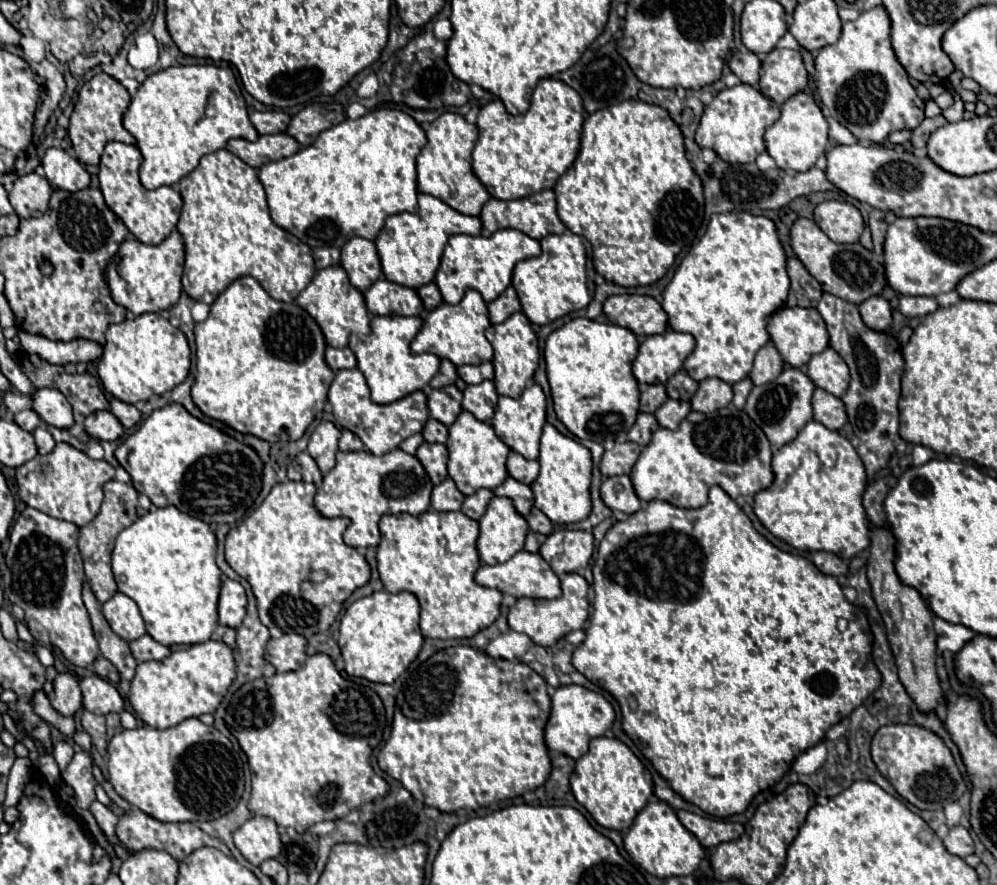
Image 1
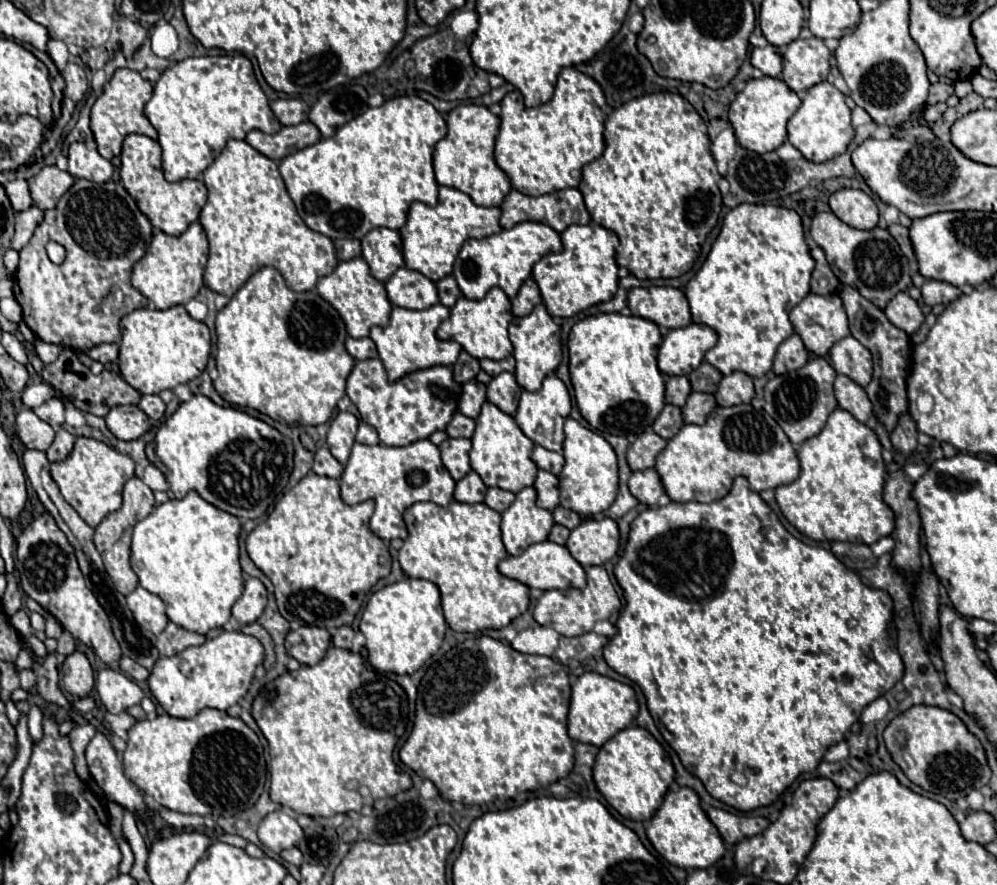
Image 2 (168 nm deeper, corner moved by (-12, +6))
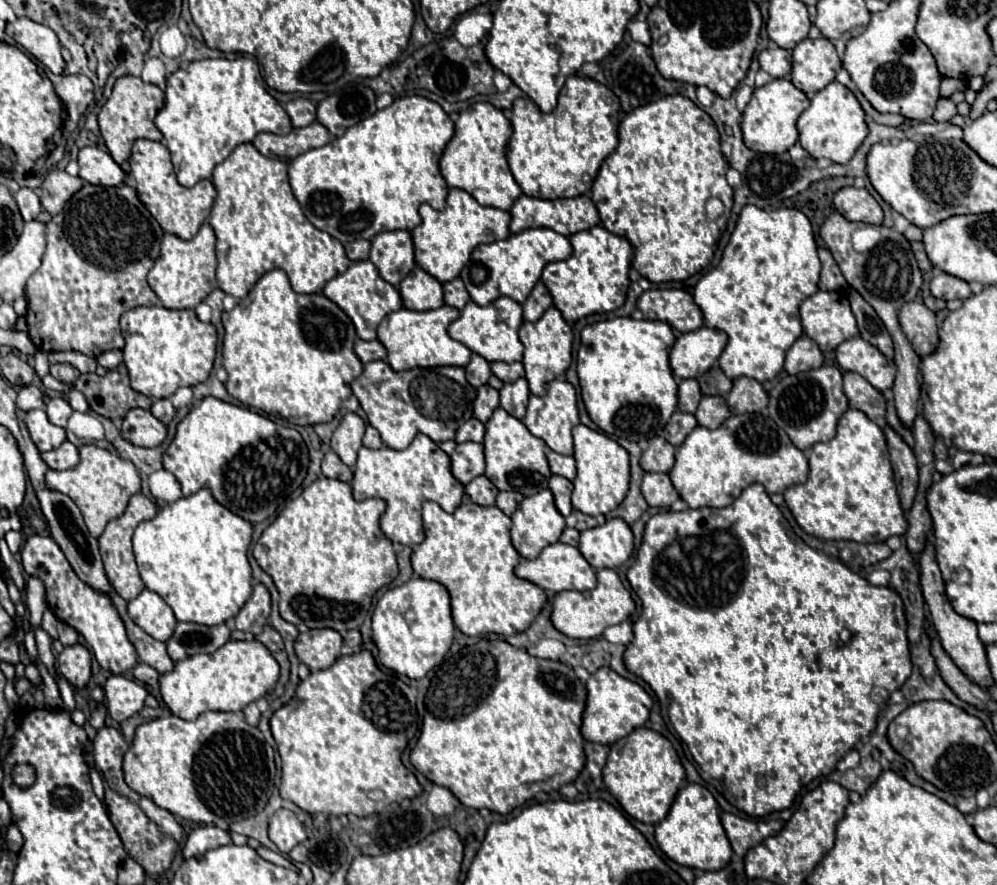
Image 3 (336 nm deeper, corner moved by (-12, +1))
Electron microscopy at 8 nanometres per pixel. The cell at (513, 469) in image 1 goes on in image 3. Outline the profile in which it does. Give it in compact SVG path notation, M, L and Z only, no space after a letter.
M552 449L546 451L548 461L550 461L550 469L554 475L562 475L566 479L574 479L576 477L576 461L574 457L566 457L560 453L554 453Z

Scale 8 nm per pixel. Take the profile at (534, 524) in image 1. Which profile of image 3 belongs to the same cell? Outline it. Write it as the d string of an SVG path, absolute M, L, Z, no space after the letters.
M574 509L572 515L566 519L566 525L574 527L578 531L584 531L584 529L590 529L590 527L598 527L600 523L598 523L598 519L590 517L590 515L584 515L584 513L580 513L580 511Z

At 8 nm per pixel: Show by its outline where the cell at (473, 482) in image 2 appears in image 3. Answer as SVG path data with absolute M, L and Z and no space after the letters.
M484 475L472 479L464 489L472 503L478 503L478 505L494 505L496 503L498 489Z

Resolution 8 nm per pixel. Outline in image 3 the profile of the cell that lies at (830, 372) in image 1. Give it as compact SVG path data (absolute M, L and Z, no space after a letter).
M852 337L836 349L836 359L842 369L864 375L876 389L888 391L894 385L896 363L884 357L874 345L862 337Z

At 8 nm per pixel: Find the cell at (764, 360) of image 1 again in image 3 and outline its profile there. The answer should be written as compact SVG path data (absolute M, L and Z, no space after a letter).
M802 335L786 353L786 363L784 369L790 375L796 375L800 371L810 371L816 367L822 367L824 363L824 355L820 351L820 347L806 335Z

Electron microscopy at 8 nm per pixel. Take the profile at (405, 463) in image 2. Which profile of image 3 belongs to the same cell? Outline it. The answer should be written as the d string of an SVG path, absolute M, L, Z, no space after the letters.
M422 433L416 435L414 441L404 451L396 451L386 445L380 449L362 447L358 451L352 489L356 501L380 497L388 503L388 509L380 519L380 527L390 541L402 545L418 545L424 541L422 527L424 501L436 501L438 505L444 507L444 511L454 513L454 509L464 499L464 485L450 471L450 455L444 453L438 447L438 443L434 443L430 437Z

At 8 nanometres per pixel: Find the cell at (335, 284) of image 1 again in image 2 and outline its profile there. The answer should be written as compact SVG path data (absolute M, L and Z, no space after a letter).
M352 258L348 262L340 262L332 274L318 280L316 290L328 304L332 304L336 308L336 312L340 314L340 318L346 324L346 332L352 338L364 338L364 336L368 336L372 326L388 324L388 314L392 310L392 304L386 296L384 284L370 276L370 268L364 262L364 258Z

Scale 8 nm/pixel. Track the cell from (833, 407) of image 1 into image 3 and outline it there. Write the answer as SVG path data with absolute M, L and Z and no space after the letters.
M852 371L844 373L844 393L850 399L850 405L864 411L870 419L886 415L884 395L874 389L862 375Z

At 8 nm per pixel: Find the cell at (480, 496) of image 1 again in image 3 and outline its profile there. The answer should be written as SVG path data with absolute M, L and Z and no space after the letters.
M502 491L502 493L498 495L498 499L496 499L496 505L498 505L506 515L512 515L512 513L518 509L518 505L520 505L522 499L524 499L524 497L518 495L518 493Z

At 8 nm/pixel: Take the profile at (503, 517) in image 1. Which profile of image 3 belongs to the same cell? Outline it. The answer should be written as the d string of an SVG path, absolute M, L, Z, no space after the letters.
M550 489L526 497L512 523L512 545L526 559L536 559L544 547L556 543L566 527Z

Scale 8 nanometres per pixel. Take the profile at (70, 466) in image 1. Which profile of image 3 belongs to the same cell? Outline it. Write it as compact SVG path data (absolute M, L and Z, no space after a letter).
M96 445L80 447L80 463L66 471L46 471L44 475L46 487L50 491L58 491L68 495L84 515L86 527L92 537L100 537L108 521L120 517L126 511L126 505L132 495L140 493L140 475L132 461L126 461L108 449L100 449Z

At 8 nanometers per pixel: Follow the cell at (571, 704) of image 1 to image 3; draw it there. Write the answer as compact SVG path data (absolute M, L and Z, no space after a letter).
M600 667L596 673L592 673L590 679L586 681L586 689L588 689L588 701L582 721L582 735L586 741L612 745L618 739L630 735L636 727L642 727L650 717L654 701L646 693L646 689L630 679L620 677L610 667Z

